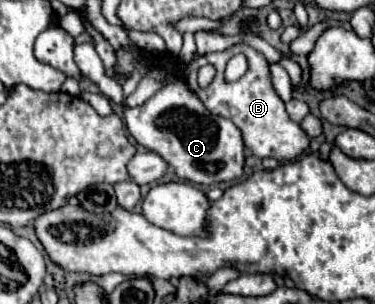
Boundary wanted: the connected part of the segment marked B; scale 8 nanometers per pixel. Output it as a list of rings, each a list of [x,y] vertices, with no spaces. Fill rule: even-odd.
[[[233,45],[231,49],[223,51],[223,53],[209,53],[209,55],[201,55],[189,63],[181,63],[175,55],[171,53],[163,53],[163,55],[141,55],[137,53],[133,47],[119,47],[115,51],[115,57],[117,57],[117,65],[115,65],[115,73],[117,73],[117,83],[121,85],[123,81],[127,81],[127,77],[133,75],[135,67],[139,67],[143,61],[149,63],[149,67],[161,67],[165,63],[169,63],[169,69],[173,75],[181,77],[185,81],[185,85],[195,93],[199,95],[199,99],[203,101],[203,105],[215,113],[215,115],[221,115],[225,119],[231,119],[243,133],[243,139],[245,139],[245,147],[255,155],[255,157],[273,157],[277,161],[291,161],[291,159],[297,159],[309,145],[309,137],[305,135],[305,131],[297,125],[297,123],[291,123],[287,111],[285,111],[285,103],[279,99],[279,95],[275,93],[273,89],[273,83],[271,83],[271,73],[269,73],[269,63],[267,59],[255,51],[253,47],[249,45]],[[237,53],[245,53],[247,59],[249,59],[249,69],[247,73],[235,81],[235,83],[229,83],[225,79],[225,65],[227,61],[237,55]],[[205,63],[211,63],[215,65],[217,69],[217,75],[213,79],[213,83],[207,87],[207,89],[201,89],[197,85],[197,69]]]

